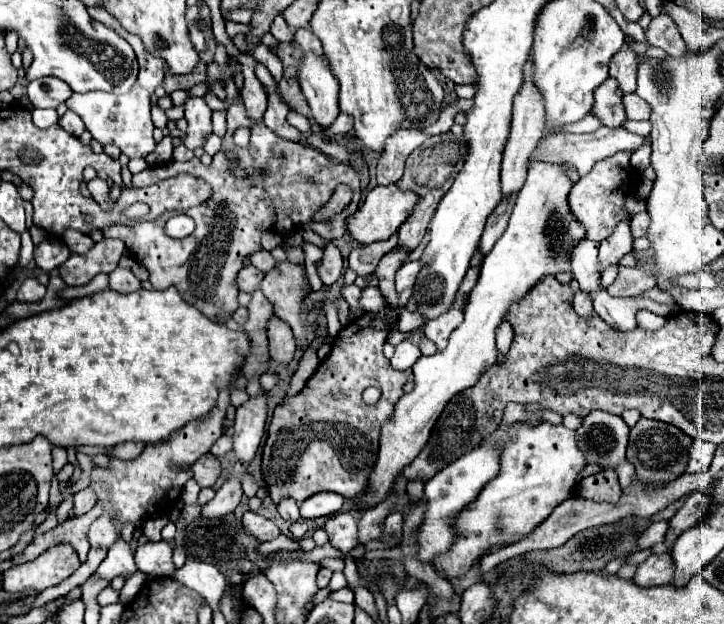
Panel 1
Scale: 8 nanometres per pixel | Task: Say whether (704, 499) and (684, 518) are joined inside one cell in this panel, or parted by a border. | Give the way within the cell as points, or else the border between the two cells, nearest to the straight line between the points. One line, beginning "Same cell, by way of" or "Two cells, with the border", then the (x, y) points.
Same cell, by way of (690, 503)

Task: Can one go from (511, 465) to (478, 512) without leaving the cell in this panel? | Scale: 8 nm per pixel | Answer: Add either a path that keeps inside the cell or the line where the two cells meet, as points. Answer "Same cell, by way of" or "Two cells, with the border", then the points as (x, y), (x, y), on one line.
Same cell, by way of (499, 493)

